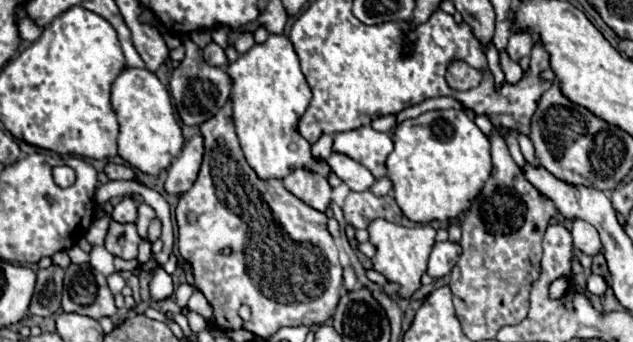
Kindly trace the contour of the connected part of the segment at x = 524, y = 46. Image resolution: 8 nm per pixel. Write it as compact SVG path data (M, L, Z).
M520 29L510 35L506 51L514 61L518 61L524 55L530 55L530 49L532 49L532 33L528 29Z

